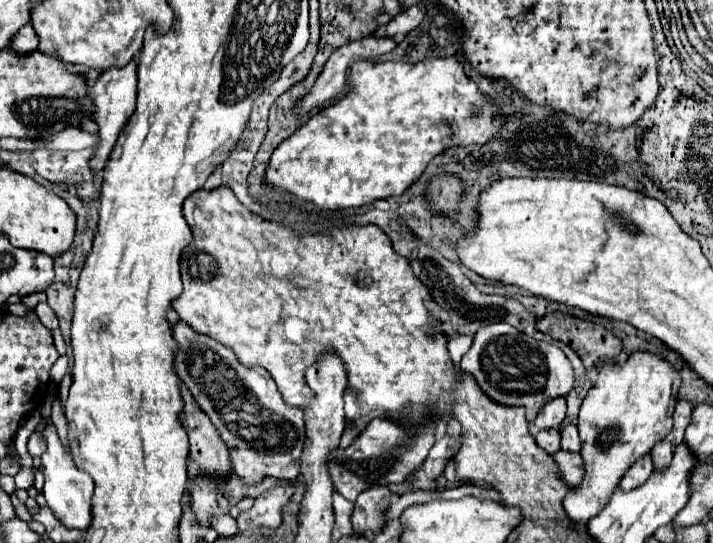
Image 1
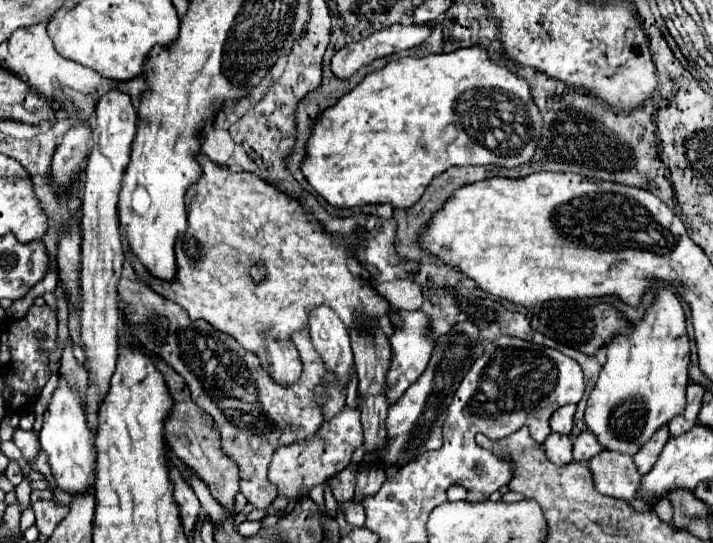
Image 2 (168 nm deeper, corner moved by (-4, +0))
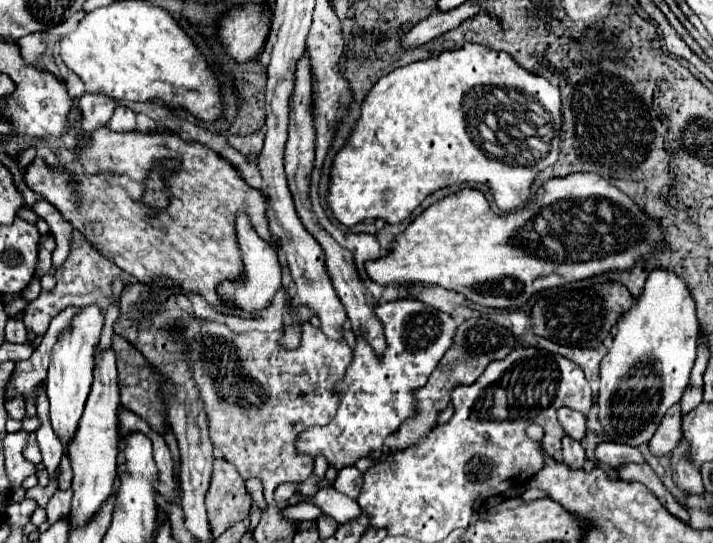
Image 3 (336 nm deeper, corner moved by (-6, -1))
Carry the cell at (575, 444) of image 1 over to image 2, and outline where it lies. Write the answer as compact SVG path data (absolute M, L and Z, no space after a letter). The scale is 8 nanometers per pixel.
M583 431L577 437L575 445L573 445L573 457L575 457L575 461L585 461L587 463L591 457L595 457L595 453L601 453L601 451L603 451L603 447L599 445L597 437L591 431Z

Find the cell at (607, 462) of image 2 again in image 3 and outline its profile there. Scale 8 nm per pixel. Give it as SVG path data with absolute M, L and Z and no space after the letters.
M641 462L641 464L625 464L625 466L619 466L617 468L617 474L623 478L623 480L637 480L641 484L645 484L659 500L661 504L679 520L687 522L689 520L689 514L687 510L675 502L675 498L669 494L669 490L661 484L659 476L653 472L653 468L647 464L647 462Z

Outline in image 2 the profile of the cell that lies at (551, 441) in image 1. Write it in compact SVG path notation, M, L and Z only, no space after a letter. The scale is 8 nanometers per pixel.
M551 433L547 437L547 441L543 443L543 449L547 453L547 457L555 463L555 465L567 465L573 461L573 453L571 453L571 439L567 435L561 433Z

